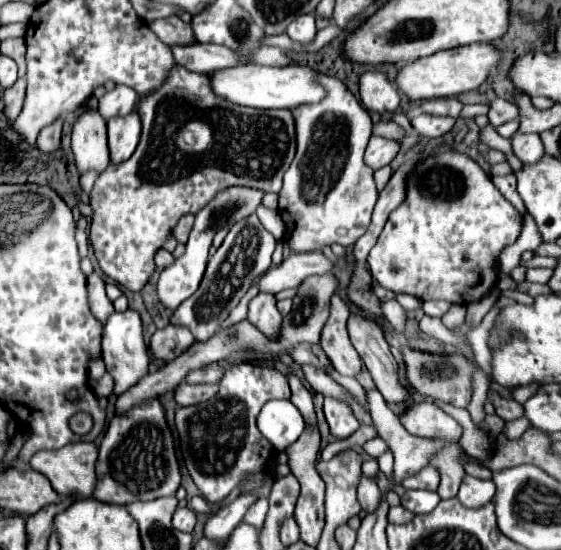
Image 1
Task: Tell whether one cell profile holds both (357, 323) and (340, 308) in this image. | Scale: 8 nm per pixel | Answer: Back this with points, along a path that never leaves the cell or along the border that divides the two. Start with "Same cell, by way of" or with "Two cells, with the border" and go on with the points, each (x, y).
Two cells, with the border (351, 314), (347, 321), (348, 334), (350, 340), (352, 341), (352, 344), (360, 353), (361, 359), (363, 360), (364, 370)

